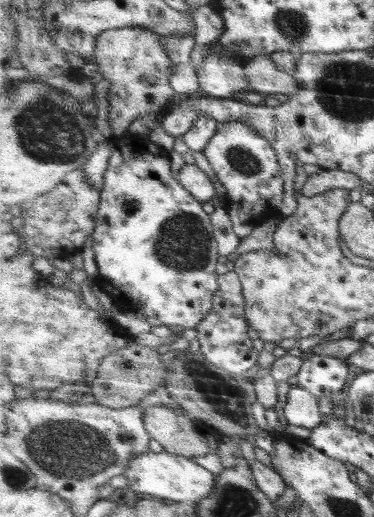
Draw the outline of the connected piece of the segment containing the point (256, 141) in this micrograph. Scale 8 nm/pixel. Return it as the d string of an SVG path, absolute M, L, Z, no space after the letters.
M220 122L204 155L214 167L220 182L226 187L228 210L236 233L247 239L257 227L268 220L267 215L283 205L285 181L275 147L266 136L242 122Z

